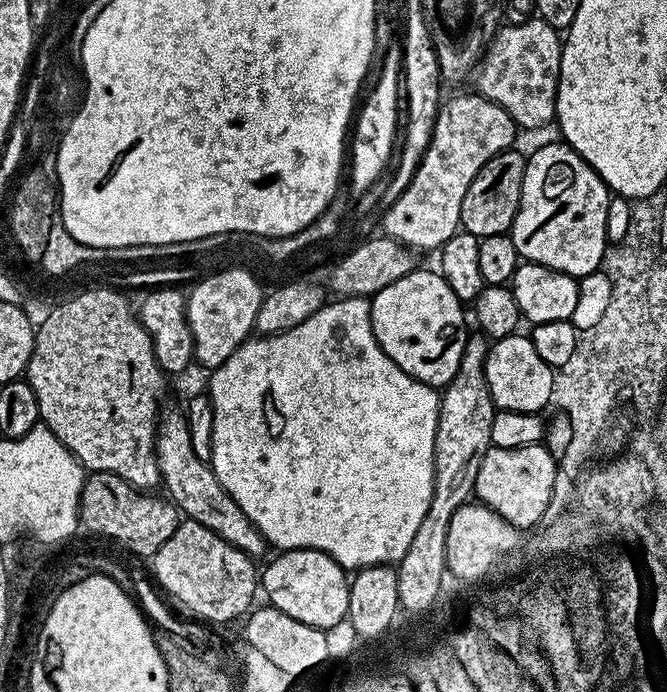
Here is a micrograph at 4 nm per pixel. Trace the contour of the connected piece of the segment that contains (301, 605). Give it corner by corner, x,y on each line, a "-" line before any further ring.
309,548
281,551
262,568
262,592
268,595
267,603
271,607
282,610
282,614
290,614
290,618
298,618
298,622
306,622
306,626
325,630
345,623
349,583
349,573
340,567
333,556

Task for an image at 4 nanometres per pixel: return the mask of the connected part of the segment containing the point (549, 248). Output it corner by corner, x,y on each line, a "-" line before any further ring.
563,142
542,145
533,156
527,157
527,162
518,214
510,229
521,261
541,264
577,278
597,271
604,263
606,249
610,244
606,234
610,189
604,184
604,179
573,148

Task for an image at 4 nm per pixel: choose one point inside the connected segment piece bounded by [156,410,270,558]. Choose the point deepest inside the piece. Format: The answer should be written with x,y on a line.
193,487

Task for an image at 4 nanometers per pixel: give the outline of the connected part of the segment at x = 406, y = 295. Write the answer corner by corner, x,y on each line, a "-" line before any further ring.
417,270
406,274
371,297
370,303
378,346
406,374
431,388
443,390
454,374
458,374
458,362
462,362
462,350
470,332
464,329
465,305
439,271

